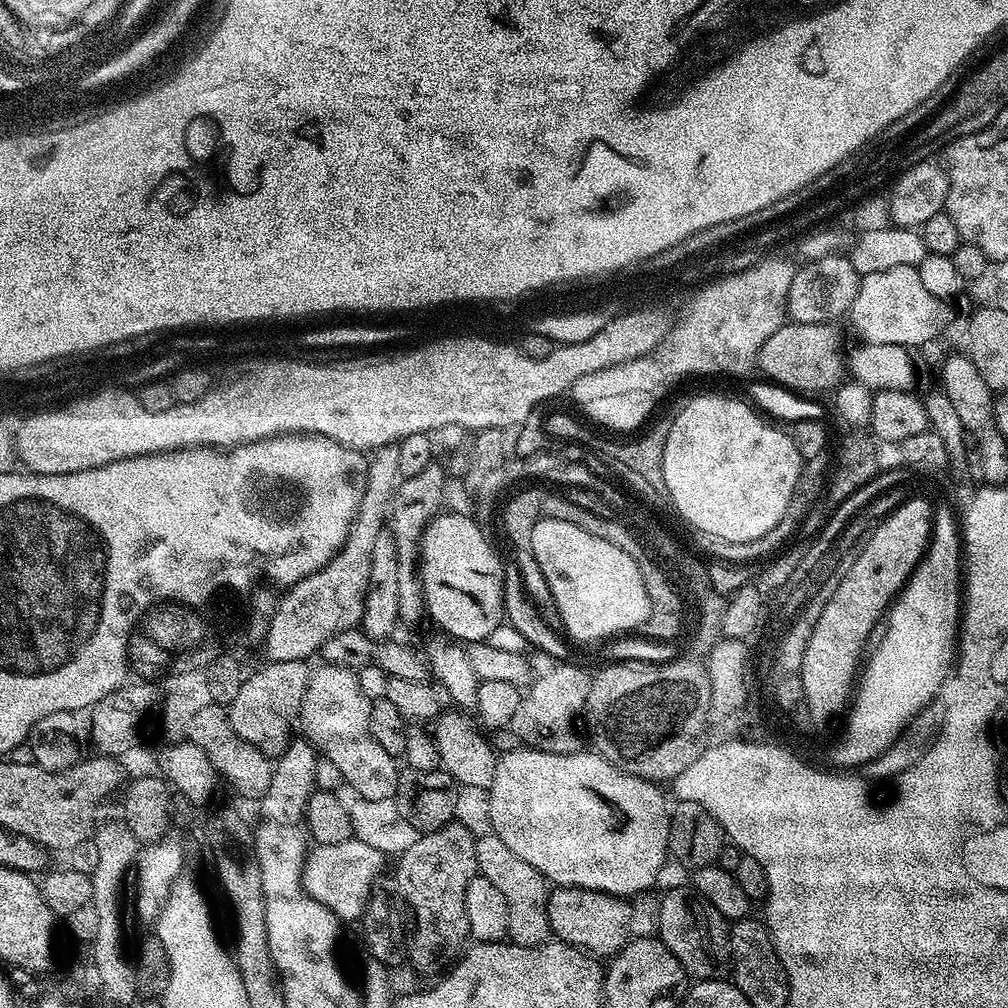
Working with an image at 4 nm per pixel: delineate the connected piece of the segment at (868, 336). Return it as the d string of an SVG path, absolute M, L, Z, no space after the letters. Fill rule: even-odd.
M894 266L894 270L875 272L860 277L858 294L850 309L852 324L866 344L889 344L915 349L915 344L932 340L948 324L948 304L930 294L918 278L915 268Z

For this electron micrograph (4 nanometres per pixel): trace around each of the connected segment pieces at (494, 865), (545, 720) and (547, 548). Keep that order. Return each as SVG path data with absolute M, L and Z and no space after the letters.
M495 834L476 836L476 871L506 898L506 914L510 914L507 939L518 946L538 946L548 943L552 927L548 921L549 885L542 873L534 870L530 862L525 862L502 842Z
M556 662L551 666L545 676L537 675L531 681L530 687L523 693L520 701L520 708L514 719L514 728L520 731L520 736L525 745L550 754L570 754L581 751L580 736L576 733L576 719L585 715L588 707L588 685L590 683L589 673L584 673L578 665L573 662Z
M539 519L530 534L530 546L534 558L540 565L546 582L549 583L550 594L561 612L563 631L569 632L576 640L600 640L619 637L621 634L631 633L630 626L637 621L644 620L645 613L649 613L650 598L643 586L642 575L633 558L618 546L606 542L600 534L588 528L570 526L570 522Z

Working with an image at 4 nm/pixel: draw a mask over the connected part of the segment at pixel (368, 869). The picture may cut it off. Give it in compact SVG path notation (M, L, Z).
M355 838L337 842L335 846L317 844L304 862L304 888L310 898L322 902L341 922L359 921L364 915L368 897L377 887L376 879L384 872L384 860L385 853Z

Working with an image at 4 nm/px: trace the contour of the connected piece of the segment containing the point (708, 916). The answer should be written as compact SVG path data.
M691 887L672 888L660 900L660 932L658 938L678 958L685 973L693 981L718 980L730 972L728 950L729 921L710 902L706 902Z

